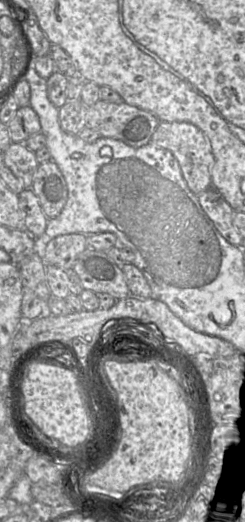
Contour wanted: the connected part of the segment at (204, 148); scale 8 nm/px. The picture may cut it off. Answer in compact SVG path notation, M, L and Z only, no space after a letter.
M160 121L153 133L152 143L168 149L177 159L189 189L200 194L212 187L213 152L207 135L196 125L184 121Z

